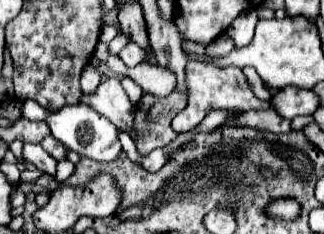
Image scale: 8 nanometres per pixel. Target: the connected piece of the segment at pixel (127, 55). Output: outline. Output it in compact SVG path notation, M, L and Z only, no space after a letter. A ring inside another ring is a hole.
M130 42L119 52L118 56L127 67L135 67L145 61L147 54L138 45Z

